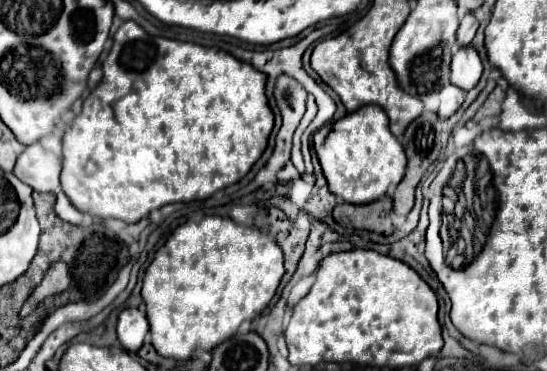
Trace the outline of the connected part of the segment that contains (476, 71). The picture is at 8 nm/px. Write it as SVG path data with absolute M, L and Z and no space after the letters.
M459 49L451 61L449 83L457 85L461 91L471 91L483 73L481 57L475 49Z

